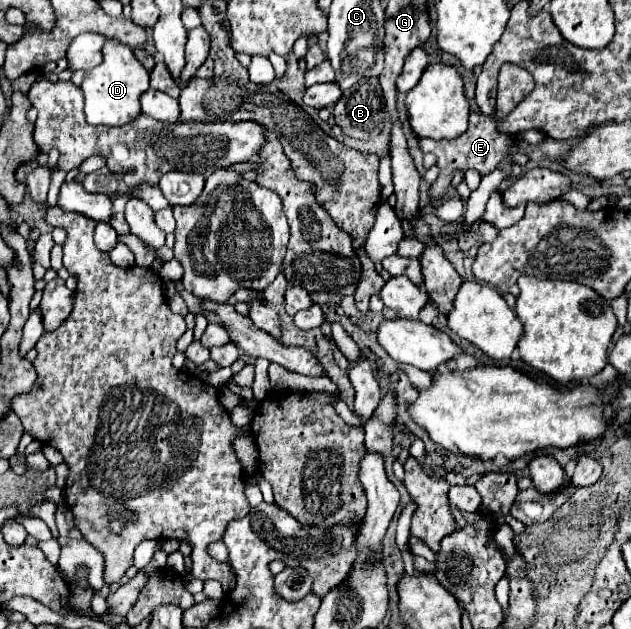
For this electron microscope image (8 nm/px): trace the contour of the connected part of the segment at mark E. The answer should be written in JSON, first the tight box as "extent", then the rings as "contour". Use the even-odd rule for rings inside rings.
{"extent":[418,114,514,198],"contour":[[[470,114],[470,126],[464,134],[460,134],[458,138],[454,140],[418,140],[422,152],[432,152],[436,154],[438,158],[438,168],[440,168],[440,176],[436,178],[436,182],[432,184],[430,188],[430,194],[434,198],[442,198],[448,188],[450,188],[450,182],[452,182],[452,174],[456,170],[468,170],[468,168],[474,168],[478,170],[482,176],[492,172],[498,162],[506,156],[510,156],[514,150],[512,150],[512,138],[510,136],[504,136],[496,130],[496,120],[498,118],[492,118],[492,116],[486,116],[486,114]]]}

